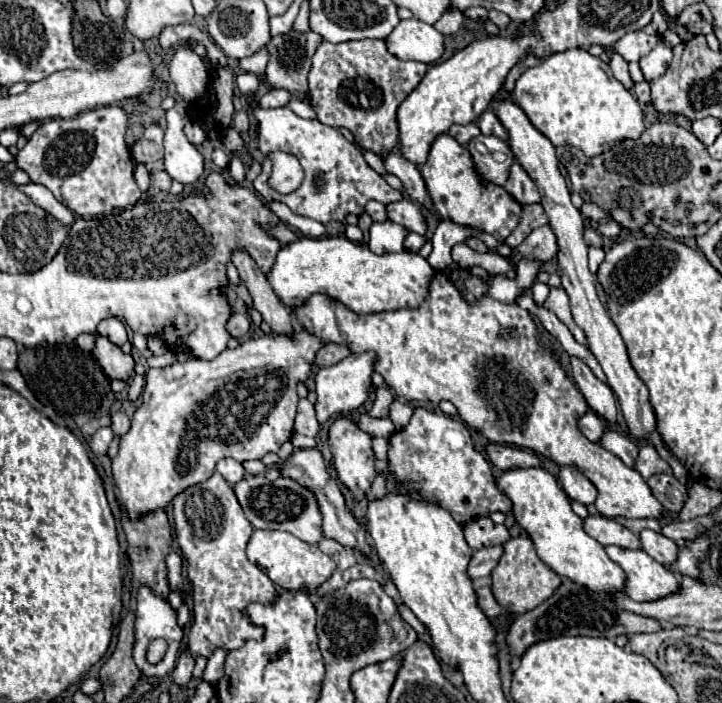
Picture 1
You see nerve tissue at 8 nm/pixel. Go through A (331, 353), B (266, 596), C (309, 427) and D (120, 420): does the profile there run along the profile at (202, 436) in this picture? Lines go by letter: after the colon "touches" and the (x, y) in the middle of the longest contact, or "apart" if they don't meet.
A: touches (316, 354)
B: touches (191, 486)
C: touches (295, 416)
D: touches (128, 427)

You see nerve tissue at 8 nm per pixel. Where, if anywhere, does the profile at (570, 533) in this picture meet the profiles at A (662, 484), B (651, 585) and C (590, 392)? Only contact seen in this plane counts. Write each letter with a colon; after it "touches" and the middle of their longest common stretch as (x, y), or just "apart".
A: apart
B: touches (618, 566)
C: apart

